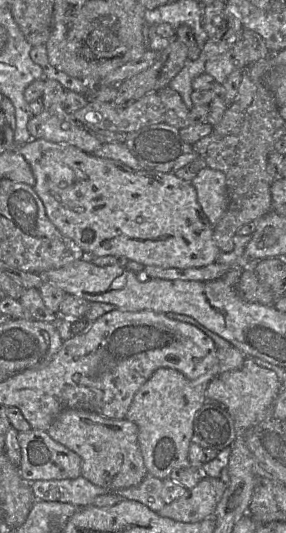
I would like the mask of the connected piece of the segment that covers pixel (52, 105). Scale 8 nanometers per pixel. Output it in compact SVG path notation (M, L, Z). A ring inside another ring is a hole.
M45 79L43 110L30 118L27 124L28 131L34 139L67 143L93 154L102 142L65 111L65 91L59 82Z

